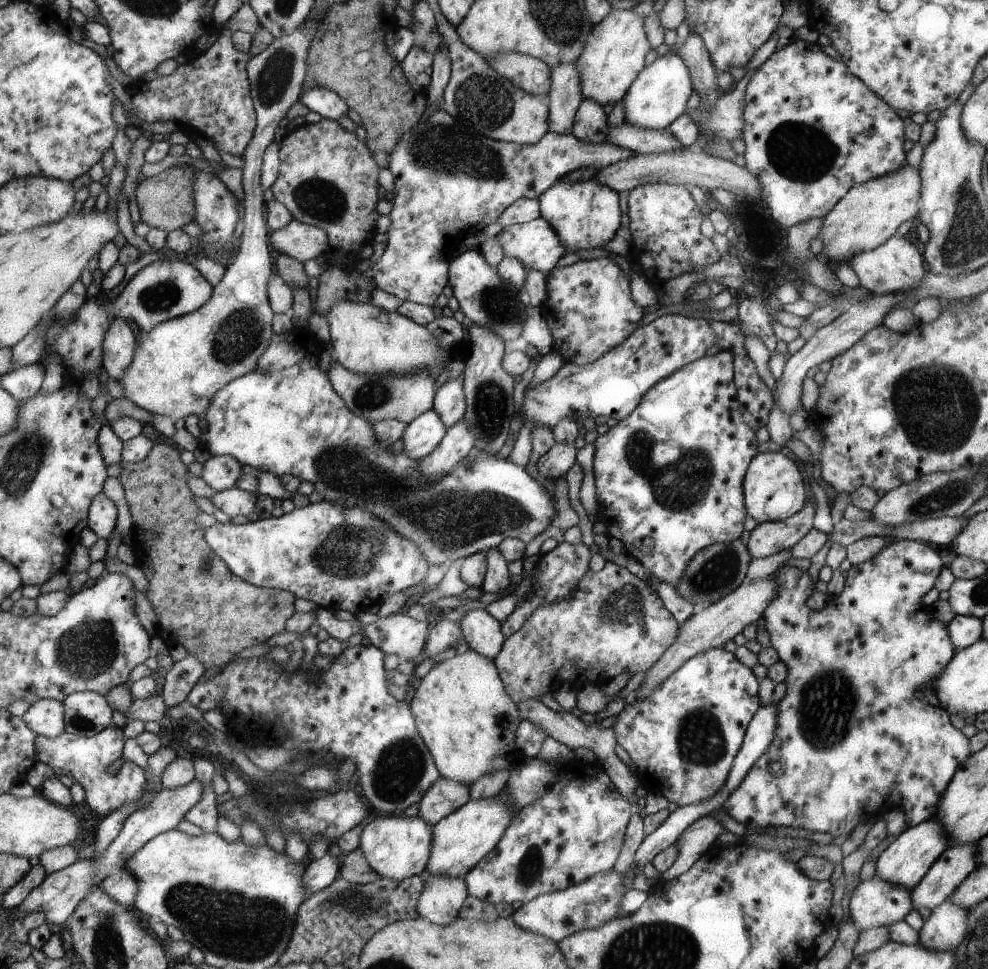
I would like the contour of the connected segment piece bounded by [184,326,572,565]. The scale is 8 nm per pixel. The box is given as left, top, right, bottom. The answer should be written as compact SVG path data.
M293 326L284 334L274 333L254 371L216 392L211 406L202 417L190 415L185 418L184 428L188 435L212 455L230 455L241 465L250 465L279 477L296 475L301 482L310 481L328 503L369 510L397 533L419 545L420 552L427 557L430 565L464 559L497 547L508 537L528 544L553 521L559 520L564 525L572 520L570 514L564 515L558 511L558 500L553 490L546 488L525 468L520 468L508 458L498 460L496 455L477 454L470 466L458 464L443 477L428 479L423 476L420 461L412 460L404 452L398 456L391 454L390 445L385 445L375 436L372 422L353 413L335 391L329 374L318 368L320 348L316 338L306 327Z

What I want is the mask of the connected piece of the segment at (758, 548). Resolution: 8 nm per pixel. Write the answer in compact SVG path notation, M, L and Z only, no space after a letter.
M812 493L807 507L786 520L758 523L750 533L747 547L754 558L766 558L782 550L791 549L807 532L812 530L815 514Z

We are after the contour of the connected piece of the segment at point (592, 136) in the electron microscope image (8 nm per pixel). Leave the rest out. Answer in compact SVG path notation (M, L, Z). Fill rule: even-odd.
M583 99L575 114L572 135L585 143L603 143L609 131L603 106L595 100Z

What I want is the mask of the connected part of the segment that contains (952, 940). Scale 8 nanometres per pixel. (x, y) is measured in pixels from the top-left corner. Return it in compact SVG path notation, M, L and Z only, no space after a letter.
M946 899L919 930L919 942L933 951L953 951L965 937L969 910Z

